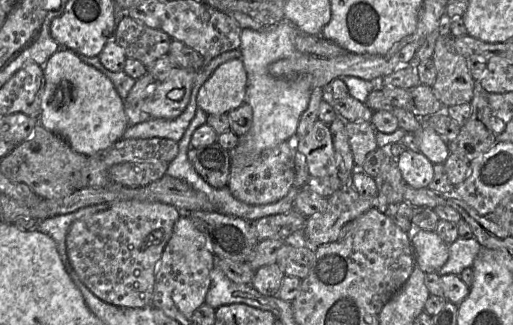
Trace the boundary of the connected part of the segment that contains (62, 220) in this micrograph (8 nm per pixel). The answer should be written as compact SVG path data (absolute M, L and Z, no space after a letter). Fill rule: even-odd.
M108 203L91 205L84 208L80 208L71 213L56 215L40 221L36 221L35 229L45 234L48 234L56 242L57 250L64 264L64 267L79 290L80 284L83 282L81 281L77 272L75 272L72 268L67 256L65 246L65 238L67 236L67 232L74 221L83 217L90 216L94 213L106 210L109 208L109 205L110 204Z

